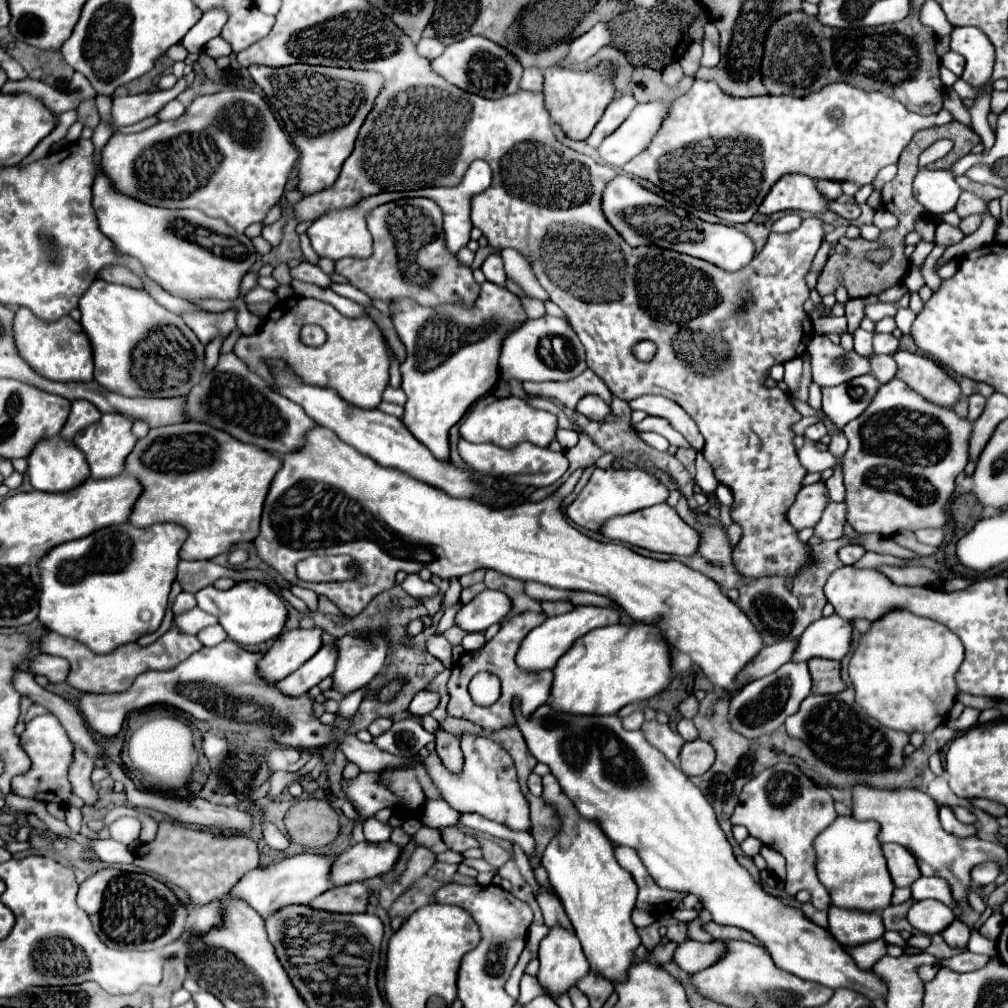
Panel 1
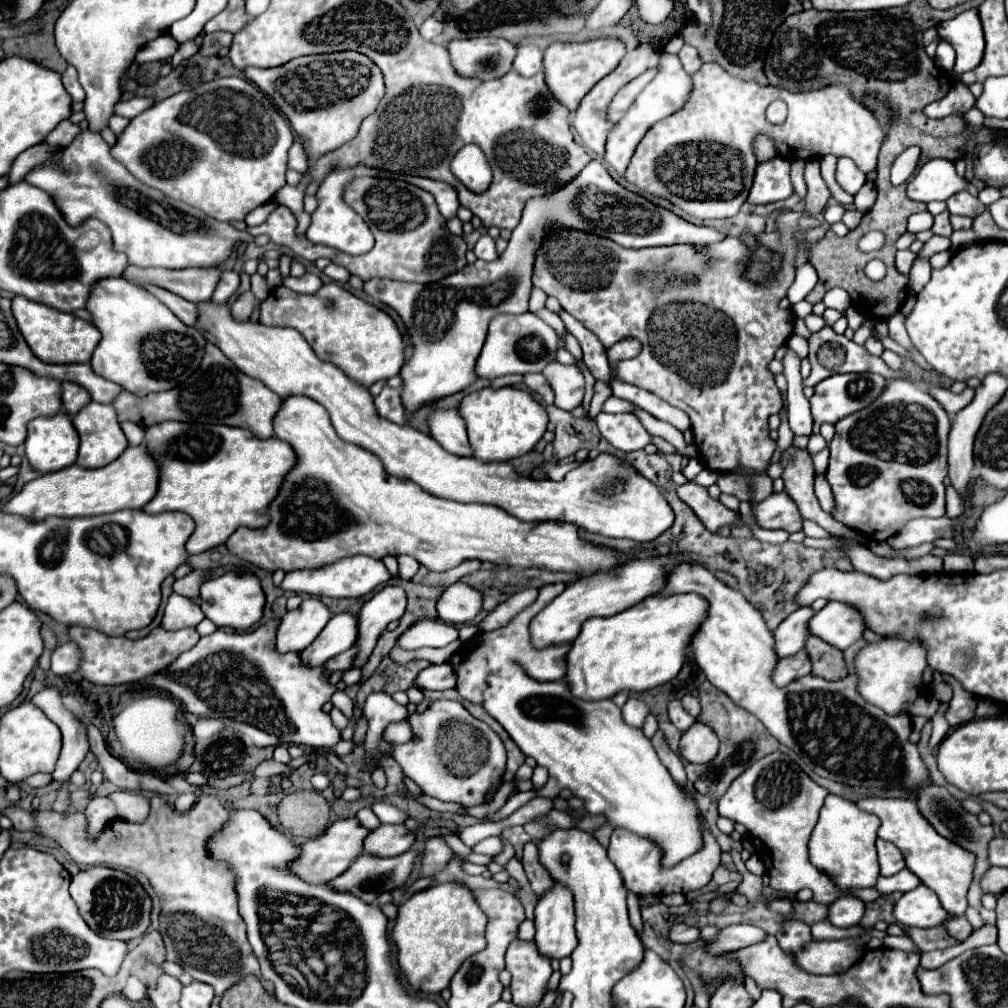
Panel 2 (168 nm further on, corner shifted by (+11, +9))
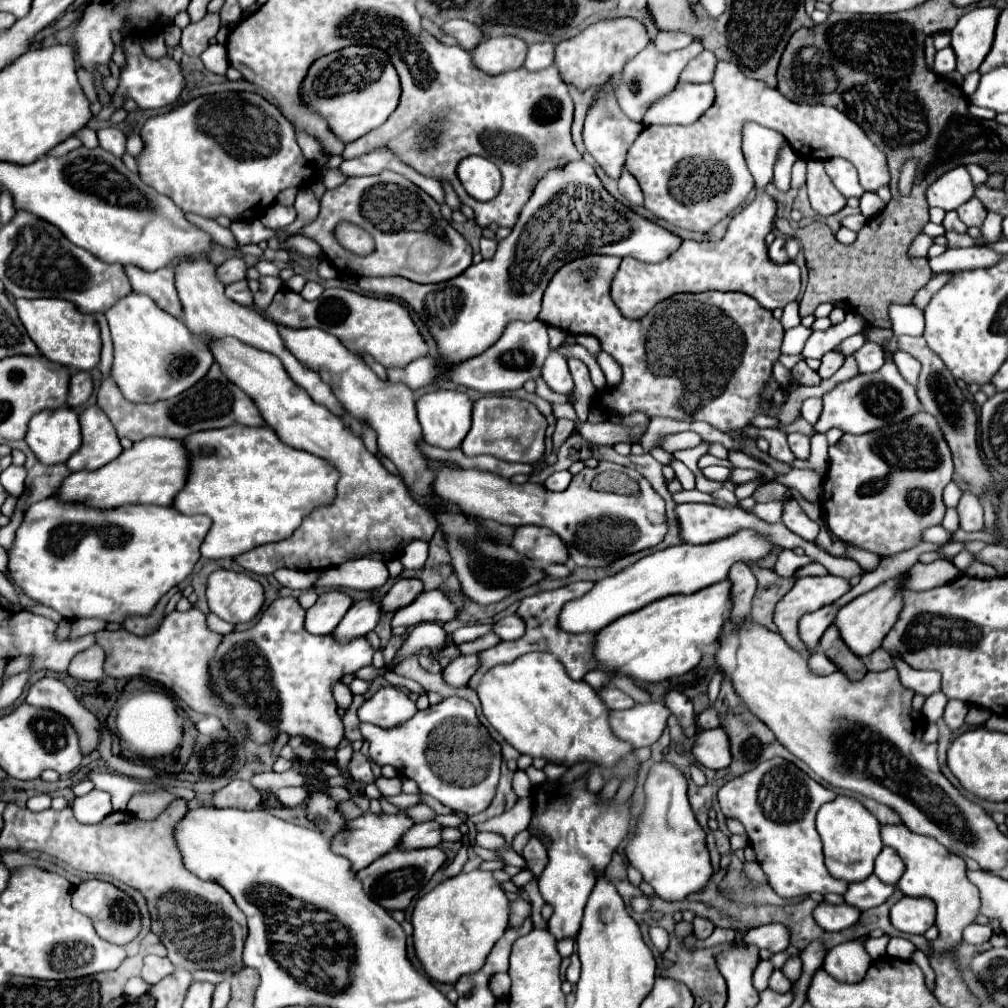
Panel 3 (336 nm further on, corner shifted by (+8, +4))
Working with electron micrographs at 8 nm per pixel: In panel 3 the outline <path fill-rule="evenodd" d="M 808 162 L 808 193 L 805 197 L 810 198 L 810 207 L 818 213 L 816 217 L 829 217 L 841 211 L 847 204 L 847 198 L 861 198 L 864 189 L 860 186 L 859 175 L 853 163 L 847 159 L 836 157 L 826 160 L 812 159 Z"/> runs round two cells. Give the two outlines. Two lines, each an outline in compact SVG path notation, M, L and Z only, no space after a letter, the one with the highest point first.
M836 157L823 160L825 174L832 180L836 189L844 198L861 198L864 189L860 186L859 175L853 163Z
M812 159L808 162L808 193L810 207L818 213L816 217L829 217L841 211L847 204L847 198L838 192L832 180L825 174L823 160Z

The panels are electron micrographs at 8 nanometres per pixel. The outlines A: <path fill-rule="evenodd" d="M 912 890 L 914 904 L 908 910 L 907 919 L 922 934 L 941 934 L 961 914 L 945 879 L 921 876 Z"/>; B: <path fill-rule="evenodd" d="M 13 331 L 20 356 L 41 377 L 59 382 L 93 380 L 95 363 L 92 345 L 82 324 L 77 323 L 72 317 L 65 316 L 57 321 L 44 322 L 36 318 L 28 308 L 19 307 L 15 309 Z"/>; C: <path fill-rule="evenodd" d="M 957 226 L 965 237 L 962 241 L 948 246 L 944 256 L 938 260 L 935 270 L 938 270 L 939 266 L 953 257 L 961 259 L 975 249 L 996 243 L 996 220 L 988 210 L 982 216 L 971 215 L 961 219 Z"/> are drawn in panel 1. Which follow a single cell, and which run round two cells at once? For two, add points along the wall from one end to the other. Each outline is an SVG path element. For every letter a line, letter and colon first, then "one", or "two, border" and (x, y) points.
A: two, border (914, 900), (935, 898), (946, 904), (957, 915)
B: one
C: two, border (982, 216), (979, 226), (973, 232), (964, 235)

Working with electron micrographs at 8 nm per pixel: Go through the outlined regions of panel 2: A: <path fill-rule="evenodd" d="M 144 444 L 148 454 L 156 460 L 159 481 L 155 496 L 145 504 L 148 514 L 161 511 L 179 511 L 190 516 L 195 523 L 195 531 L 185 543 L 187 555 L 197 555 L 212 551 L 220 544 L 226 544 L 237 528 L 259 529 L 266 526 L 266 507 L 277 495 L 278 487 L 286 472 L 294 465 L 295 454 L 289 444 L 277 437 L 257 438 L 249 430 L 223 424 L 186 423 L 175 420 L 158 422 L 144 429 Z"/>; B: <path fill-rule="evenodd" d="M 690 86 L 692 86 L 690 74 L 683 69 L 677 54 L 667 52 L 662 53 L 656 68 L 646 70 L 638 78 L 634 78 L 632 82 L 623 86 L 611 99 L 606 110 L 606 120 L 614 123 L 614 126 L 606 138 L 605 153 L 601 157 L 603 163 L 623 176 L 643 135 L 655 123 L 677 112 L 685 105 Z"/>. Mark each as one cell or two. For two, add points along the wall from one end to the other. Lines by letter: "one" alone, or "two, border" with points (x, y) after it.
A: one
B: two, border (656, 67), (655, 75), (614, 123)

